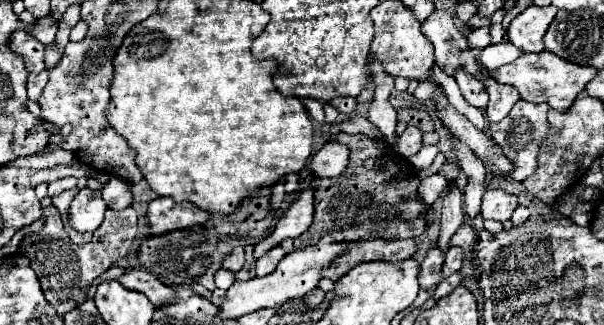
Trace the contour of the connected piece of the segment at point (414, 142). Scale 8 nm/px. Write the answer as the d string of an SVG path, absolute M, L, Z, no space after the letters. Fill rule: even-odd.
M407 126L405 132L399 136L395 148L397 148L397 152L399 152L401 156L411 158L413 154L419 152L421 146L423 146L423 144L421 144L421 130L419 130L419 128L413 128L413 126Z

